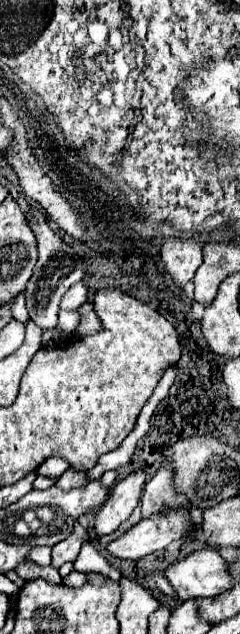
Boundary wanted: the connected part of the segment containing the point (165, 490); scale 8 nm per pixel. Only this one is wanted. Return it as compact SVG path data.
M163 463L153 475L151 479L145 483L143 487L143 495L141 495L141 511L143 515L151 515L155 511L163 511L165 507L185 507L191 511L191 519L193 523L199 527L201 525L201 511L191 507L187 503L185 495L179 495L173 487L173 477L175 473L171 471L171 467L167 463Z

